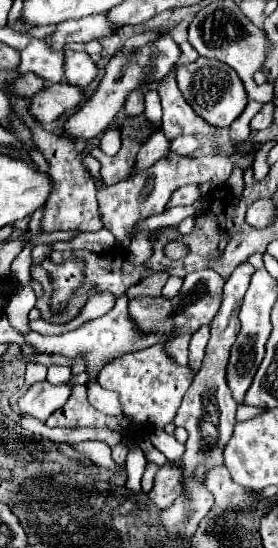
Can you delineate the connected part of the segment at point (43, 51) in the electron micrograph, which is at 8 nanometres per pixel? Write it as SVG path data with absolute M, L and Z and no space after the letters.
M30 40L30 44L22 50L20 74L34 72L44 78L48 84L62 82L64 78L64 54L52 50L44 40Z

